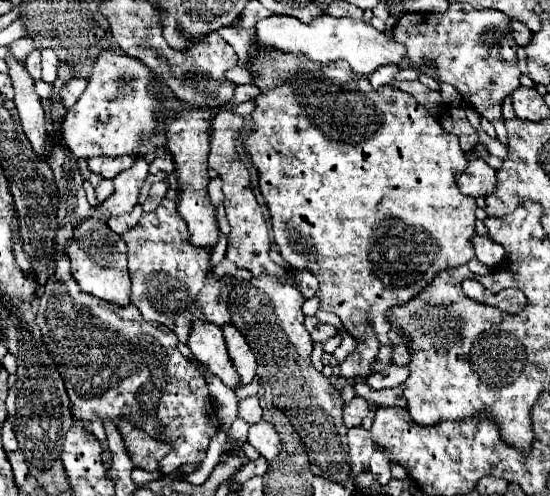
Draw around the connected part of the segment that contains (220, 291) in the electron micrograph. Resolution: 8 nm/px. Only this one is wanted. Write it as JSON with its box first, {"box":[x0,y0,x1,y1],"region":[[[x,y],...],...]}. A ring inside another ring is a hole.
{"box":[123,198,233,344],"region":[[[163,198],[159,208],[151,214],[143,214],[141,222],[123,234],[123,240],[127,244],[129,254],[129,276],[131,276],[131,302],[141,310],[143,318],[149,322],[159,322],[173,330],[173,334],[179,338],[179,342],[185,344],[185,334],[189,334],[189,318],[205,318],[213,324],[227,324],[229,322],[229,294],[233,286],[221,280],[213,280],[209,276],[209,252],[197,250],[195,246],[189,246],[189,230],[185,228],[185,222],[181,222],[181,216],[177,214],[177,204]]]}

